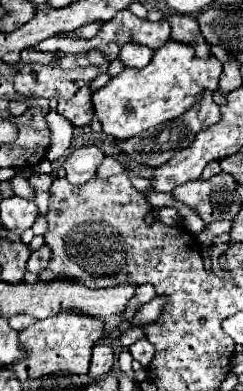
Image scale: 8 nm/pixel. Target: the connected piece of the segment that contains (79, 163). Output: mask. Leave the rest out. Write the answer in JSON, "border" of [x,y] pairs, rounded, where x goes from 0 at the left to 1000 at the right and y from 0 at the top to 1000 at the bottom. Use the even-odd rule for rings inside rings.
{"border":[[[362,371],[362,376],[313,381],[263,412],[272,458],[296,473],[337,473],[337,468],[370,463],[379,453],[395,453],[395,432],[428,402],[436,396],[420,391],[420,381],[403,371]]]}

